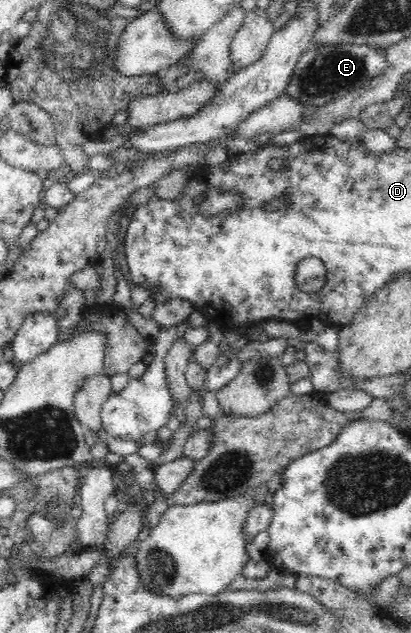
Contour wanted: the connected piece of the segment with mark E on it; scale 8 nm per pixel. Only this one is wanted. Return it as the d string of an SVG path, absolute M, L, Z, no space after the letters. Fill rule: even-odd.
M364 44L315 45L305 51L298 60L286 93L308 108L323 106L348 92L363 89L373 78L387 72L382 50Z

